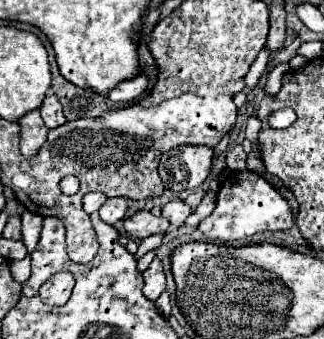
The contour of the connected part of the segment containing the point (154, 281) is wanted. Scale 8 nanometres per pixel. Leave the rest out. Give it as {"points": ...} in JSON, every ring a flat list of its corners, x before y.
{"points":[[158,258,152,260,150,268,144,272,144,294,146,298,150,300,156,300,166,288,166,278,164,278,164,270,162,270,162,264]]}

